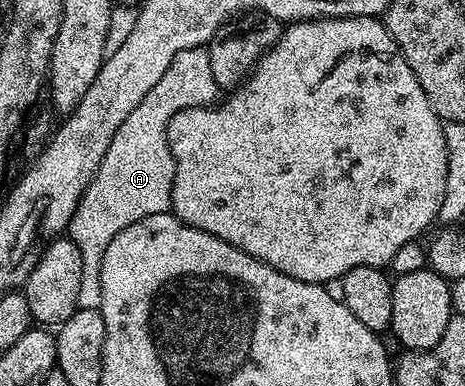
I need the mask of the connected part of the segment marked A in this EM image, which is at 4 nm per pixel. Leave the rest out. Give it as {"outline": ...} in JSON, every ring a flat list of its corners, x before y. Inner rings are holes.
{"outline":[[208,49,181,50,171,68,163,72,159,84,139,100,139,108,119,124,107,156,99,164,99,172,83,192,77,210,71,216,67,237,83,256,83,280,79,280,79,310,100,310,103,304,101,265,107,244,123,228,152,214,164,214,171,207,171,188,175,180,175,160,167,144,167,124,181,110,208,106,219,98,215,76,211,76,211,56],[218,94,218,95,217,95]]}

